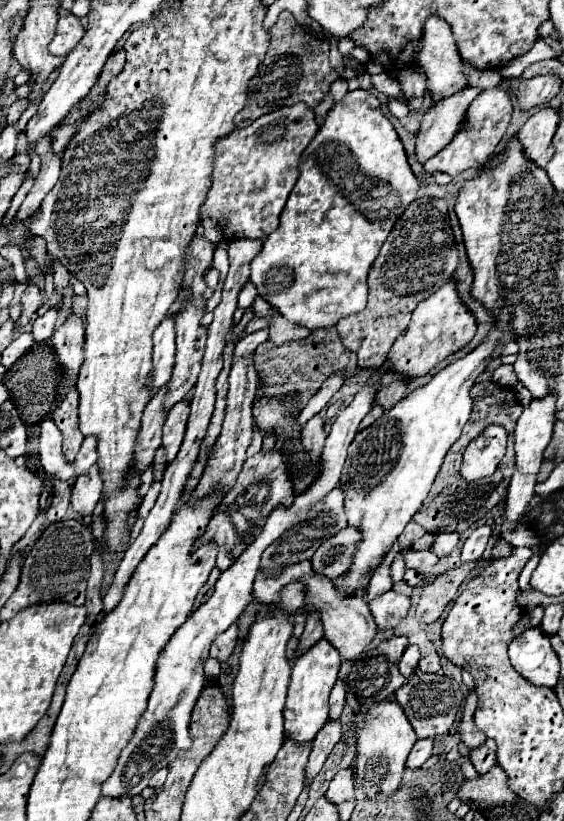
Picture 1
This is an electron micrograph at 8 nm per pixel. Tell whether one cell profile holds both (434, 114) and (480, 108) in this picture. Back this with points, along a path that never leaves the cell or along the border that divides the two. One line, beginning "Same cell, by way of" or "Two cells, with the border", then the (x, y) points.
Two cells, with the border (450, 140), (454, 139), (455, 133), (460, 129), (463, 117), (470, 104), (474, 101), (474, 98), (483, 91)

